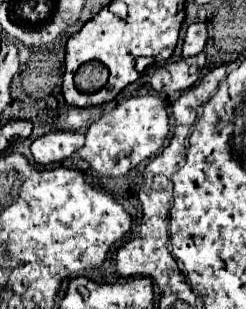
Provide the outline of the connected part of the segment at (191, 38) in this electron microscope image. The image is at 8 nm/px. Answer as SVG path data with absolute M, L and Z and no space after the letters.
M194 22L188 26L186 30L186 36L184 36L184 48L182 48L182 56L188 58L188 56L196 56L204 50L204 44L206 44L206 38L208 38L208 30L206 30L206 24L200 24L200 22Z

